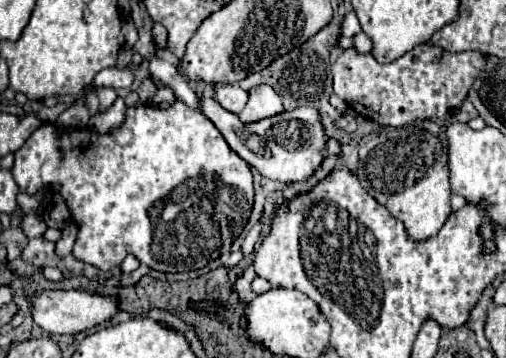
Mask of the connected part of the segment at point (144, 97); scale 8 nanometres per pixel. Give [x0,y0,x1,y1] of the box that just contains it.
[137,77,157,104]

